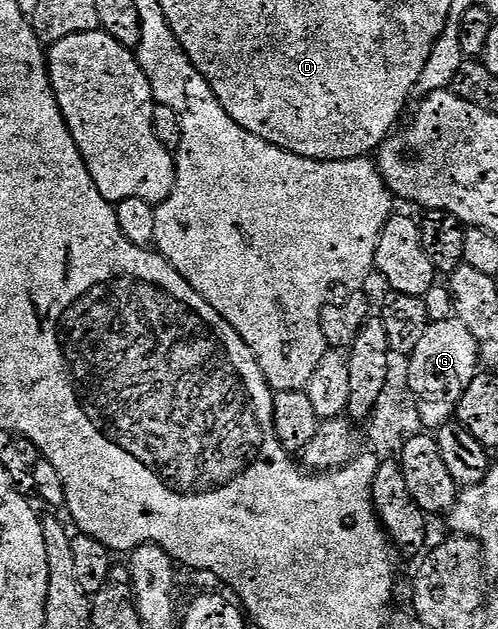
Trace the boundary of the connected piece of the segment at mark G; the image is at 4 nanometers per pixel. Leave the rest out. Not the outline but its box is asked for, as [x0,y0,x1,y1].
[405,316,481,428]

